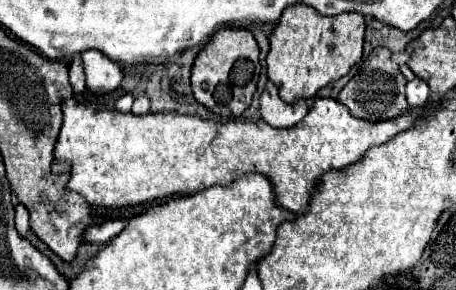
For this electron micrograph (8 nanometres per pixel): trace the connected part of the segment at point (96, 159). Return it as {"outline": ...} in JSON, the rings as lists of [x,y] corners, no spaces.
{"outline":[[[314,98],[314,104],[308,108],[308,116],[304,116],[302,124],[294,124],[292,128],[272,128],[270,124],[248,122],[248,120],[228,120],[214,122],[200,118],[198,114],[180,114],[180,112],[148,112],[148,114],[122,114],[116,110],[100,110],[92,112],[90,106],[64,100],[64,124],[56,142],[56,160],[70,160],[70,182],[68,190],[80,192],[92,206],[104,208],[122,208],[132,204],[142,204],[146,200],[164,198],[164,196],[186,196],[198,190],[210,188],[214,184],[230,184],[240,174],[258,172],[272,180],[276,190],[276,202],[294,214],[306,210],[310,202],[310,190],[314,182],[328,170],[346,168],[360,160],[364,152],[376,144],[388,142],[396,132],[410,128],[416,120],[420,120],[422,110],[412,108],[408,114],[398,116],[396,120],[386,122],[364,122],[356,120],[348,108],[338,104],[334,98]]]}

